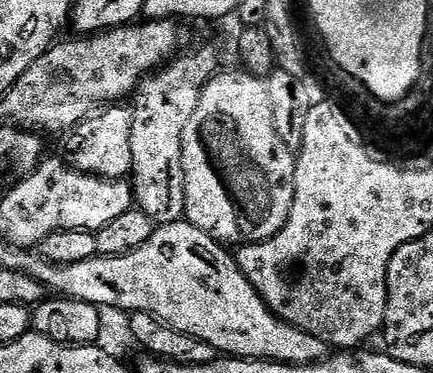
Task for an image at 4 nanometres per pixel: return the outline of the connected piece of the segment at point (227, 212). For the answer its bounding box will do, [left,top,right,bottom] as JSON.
[182,70,297,246]

